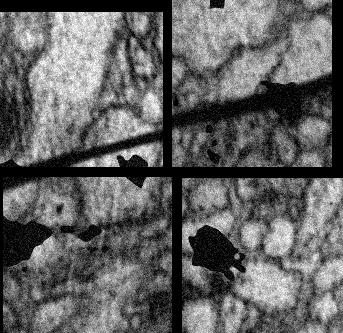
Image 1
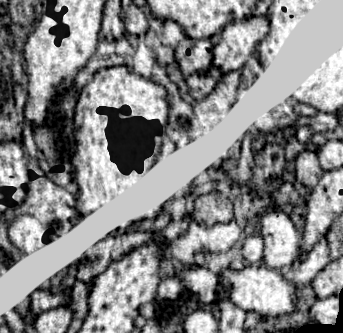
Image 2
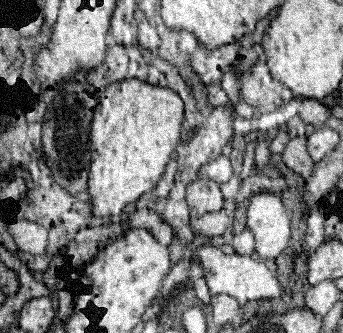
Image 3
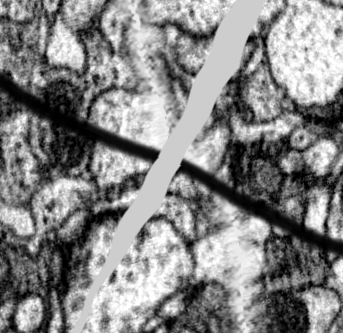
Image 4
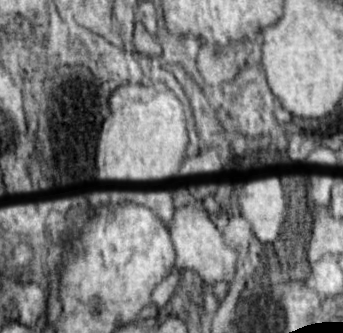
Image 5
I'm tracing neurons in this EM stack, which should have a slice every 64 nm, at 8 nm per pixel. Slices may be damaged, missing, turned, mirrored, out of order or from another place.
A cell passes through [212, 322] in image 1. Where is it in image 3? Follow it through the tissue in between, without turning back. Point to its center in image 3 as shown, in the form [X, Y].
[194, 320]

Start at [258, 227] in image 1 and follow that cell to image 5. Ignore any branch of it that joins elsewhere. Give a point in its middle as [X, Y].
[238, 235]

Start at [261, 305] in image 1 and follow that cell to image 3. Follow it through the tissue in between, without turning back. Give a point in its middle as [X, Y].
[245, 278]

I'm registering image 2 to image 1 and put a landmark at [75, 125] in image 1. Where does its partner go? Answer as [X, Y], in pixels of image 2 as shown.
[70, 89]

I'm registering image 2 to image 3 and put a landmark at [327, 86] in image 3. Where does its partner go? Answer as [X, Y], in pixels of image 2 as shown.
[337, 99]

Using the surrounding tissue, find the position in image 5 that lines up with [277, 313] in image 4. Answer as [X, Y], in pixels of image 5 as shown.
[258, 314]

